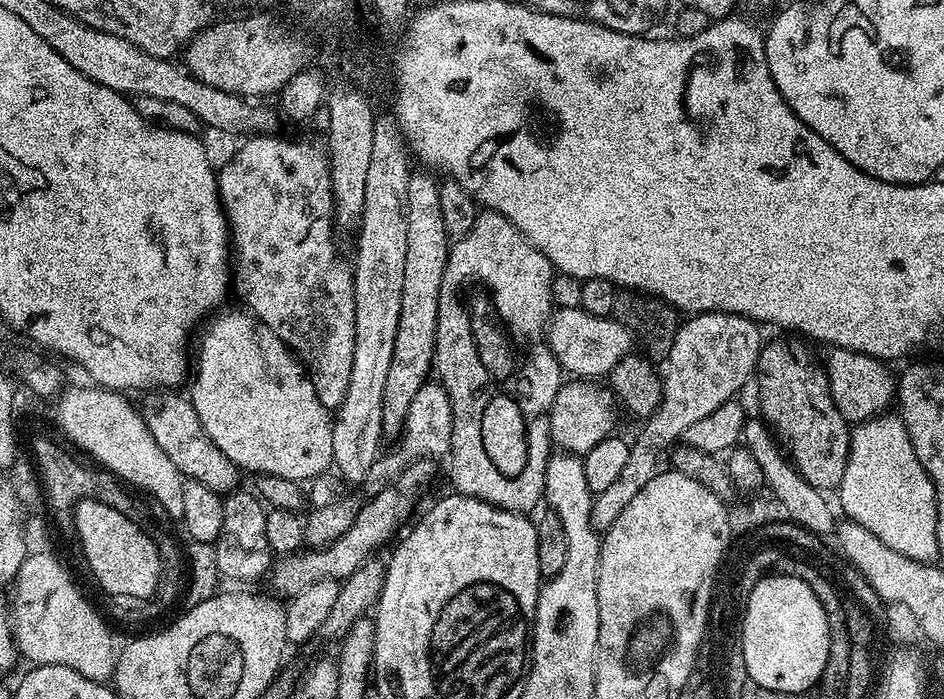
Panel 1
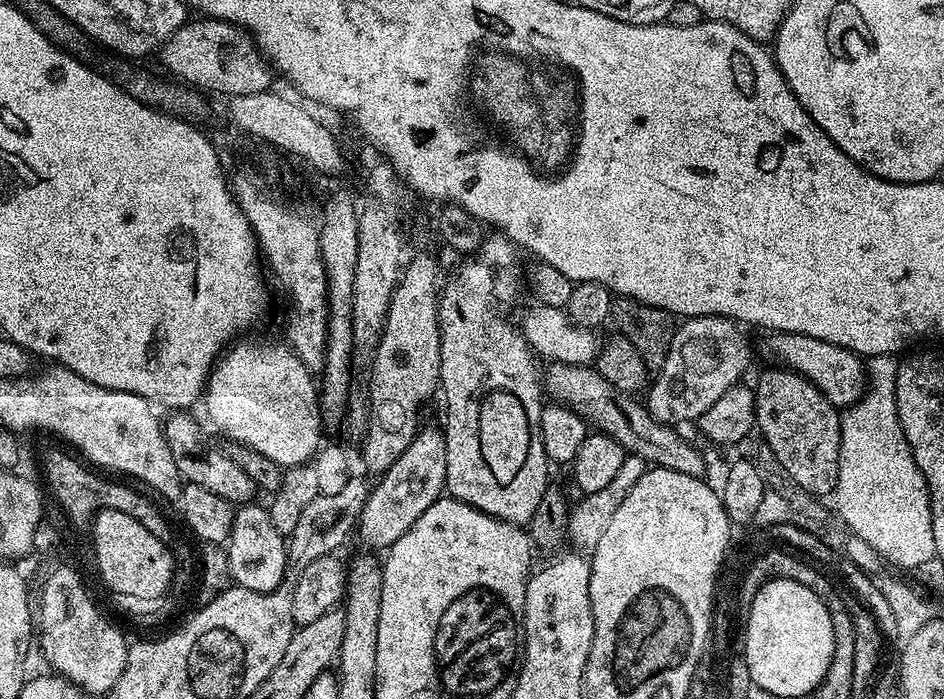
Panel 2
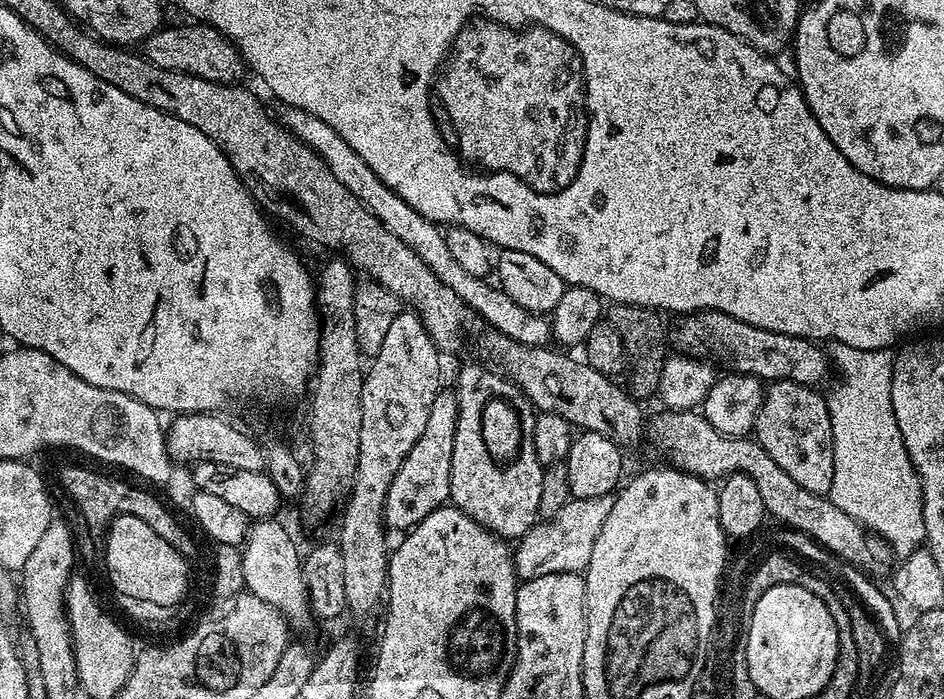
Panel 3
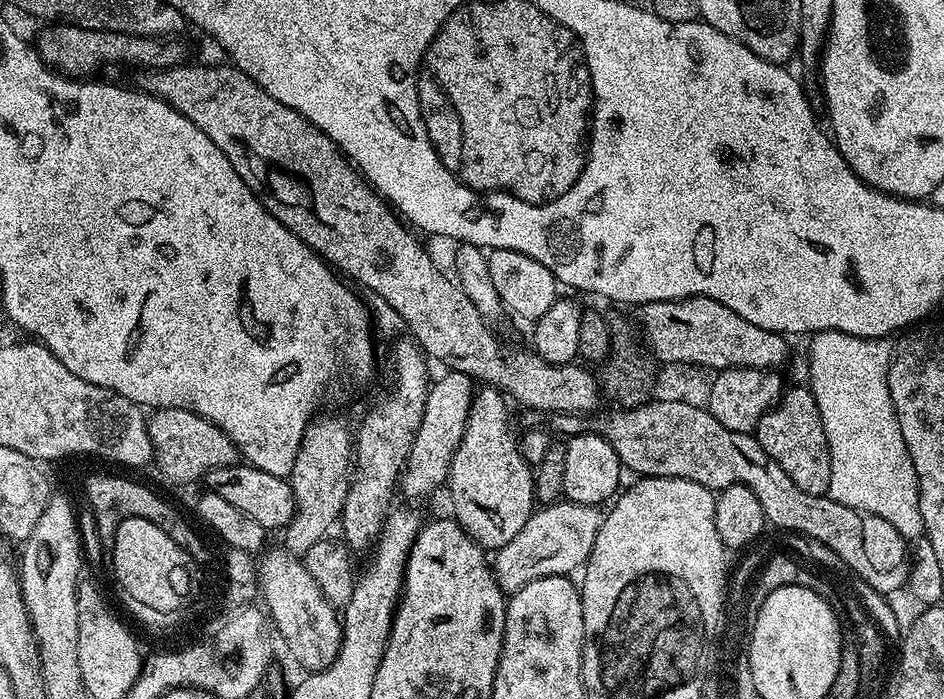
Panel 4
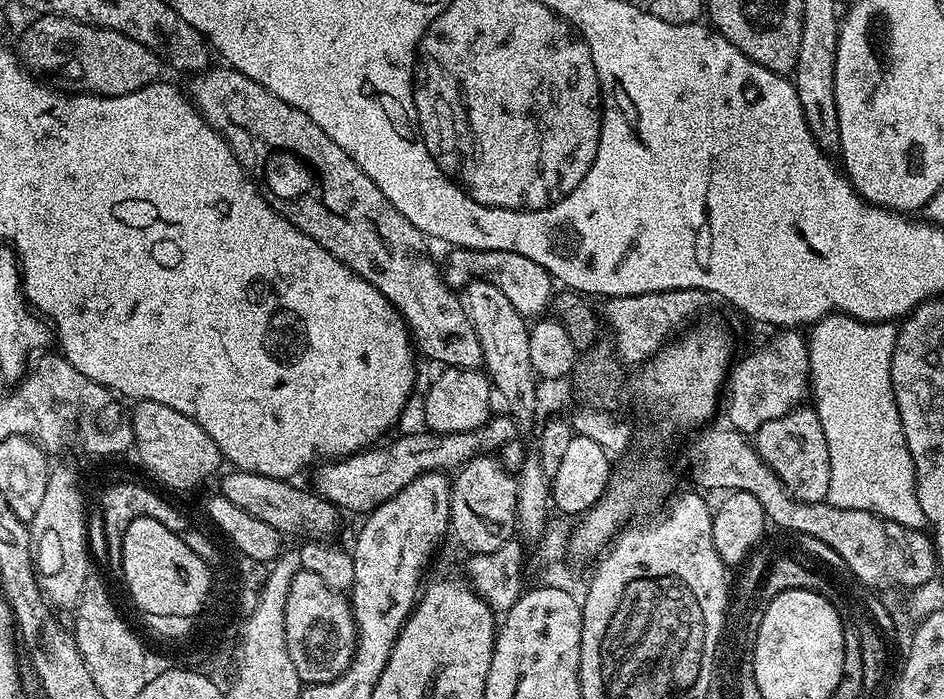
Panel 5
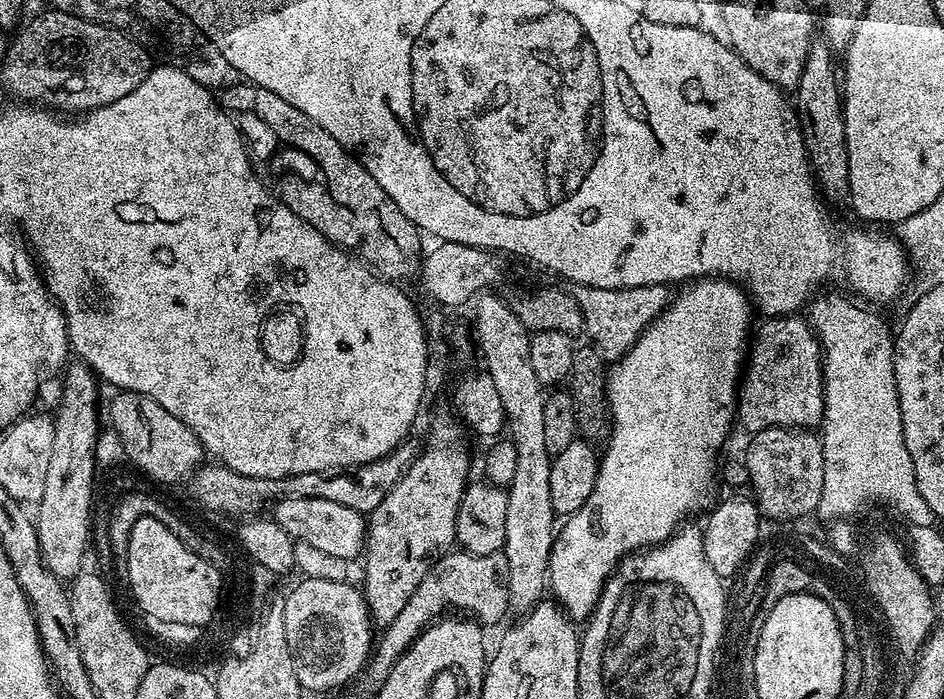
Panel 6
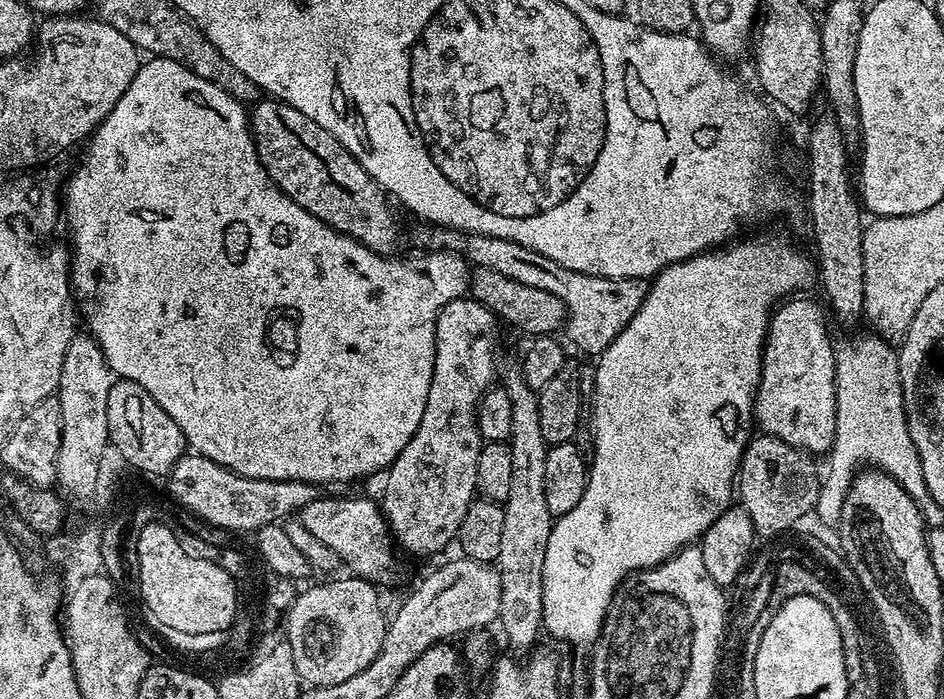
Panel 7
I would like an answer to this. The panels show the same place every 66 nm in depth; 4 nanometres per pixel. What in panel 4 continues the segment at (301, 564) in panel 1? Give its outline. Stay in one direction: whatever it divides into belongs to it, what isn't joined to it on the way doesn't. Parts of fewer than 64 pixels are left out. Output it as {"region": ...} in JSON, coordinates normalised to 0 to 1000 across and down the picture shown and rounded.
{"region":[[[478,529],[469,535],[471,538],[463,549],[461,545],[453,557],[451,581],[447,587],[447,604],[436,634],[431,665],[422,688],[423,702],[425,705],[428,702],[428,710],[432,715],[445,715],[448,710],[456,708],[458,698],[464,697],[465,692],[467,697],[474,688],[479,651],[492,625],[492,611],[500,585],[502,565],[500,539]]]}

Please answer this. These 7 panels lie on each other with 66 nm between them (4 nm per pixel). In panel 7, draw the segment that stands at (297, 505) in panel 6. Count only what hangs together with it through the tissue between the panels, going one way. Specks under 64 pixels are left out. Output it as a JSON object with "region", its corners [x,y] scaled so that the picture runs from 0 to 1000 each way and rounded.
{"region":[[[340,708],[317,730],[316,747],[350,781],[358,793],[361,808],[374,824],[382,830],[393,830],[399,838],[415,835],[424,824],[424,807],[419,803],[421,785],[417,783],[415,757],[407,742],[404,722],[386,710],[369,710],[359,715],[356,710]]]}

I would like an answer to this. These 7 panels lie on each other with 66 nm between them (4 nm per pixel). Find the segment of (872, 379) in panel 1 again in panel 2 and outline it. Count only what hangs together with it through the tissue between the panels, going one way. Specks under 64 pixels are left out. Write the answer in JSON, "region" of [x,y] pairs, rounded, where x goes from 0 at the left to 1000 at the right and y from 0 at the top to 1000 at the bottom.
{"region":[[[818,475],[814,486],[814,509],[819,522],[835,526],[853,538],[888,587],[899,584],[917,559],[917,521],[906,504],[887,492],[871,489],[871,484],[858,484],[854,478]]]}

